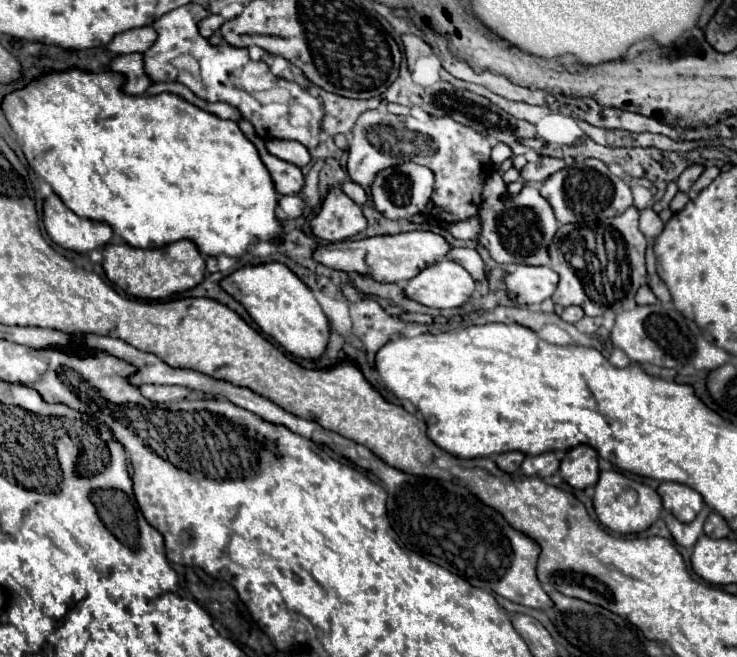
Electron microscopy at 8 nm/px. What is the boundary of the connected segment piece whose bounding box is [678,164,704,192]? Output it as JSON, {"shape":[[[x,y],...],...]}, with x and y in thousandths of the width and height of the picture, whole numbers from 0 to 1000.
{"shape":[[[950,250],[934,253],[934,256],[923,265],[923,271],[920,271],[920,286],[923,286],[923,292],[934,292],[936,283],[944,277],[944,271],[953,265],[953,259],[955,259],[955,253],[950,253]]]}

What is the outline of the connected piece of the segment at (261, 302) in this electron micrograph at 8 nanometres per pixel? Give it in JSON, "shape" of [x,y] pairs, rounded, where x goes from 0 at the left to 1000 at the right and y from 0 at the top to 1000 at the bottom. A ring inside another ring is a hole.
{"shape":[[[385,402],[334,405],[301,426],[301,438],[334,466],[342,487],[402,545],[431,548],[445,527],[448,493],[421,438]]]}

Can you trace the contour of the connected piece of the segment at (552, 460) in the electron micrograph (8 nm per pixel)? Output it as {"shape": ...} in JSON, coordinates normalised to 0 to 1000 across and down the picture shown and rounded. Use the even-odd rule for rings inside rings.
{"shape":[[[738,688],[730,694],[714,694],[711,703],[706,706],[706,718],[714,725],[749,725],[760,709],[760,700],[752,688]]]}

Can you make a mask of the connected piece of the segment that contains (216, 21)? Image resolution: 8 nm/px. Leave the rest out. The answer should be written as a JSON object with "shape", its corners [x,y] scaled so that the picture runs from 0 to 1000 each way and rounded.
{"shape":[[[285,21],[280,30],[274,30],[274,37],[269,37],[269,43],[271,43],[271,52],[274,52],[277,58],[285,58],[293,46],[299,46],[301,37],[304,37],[304,27],[301,27],[301,24]]]}

